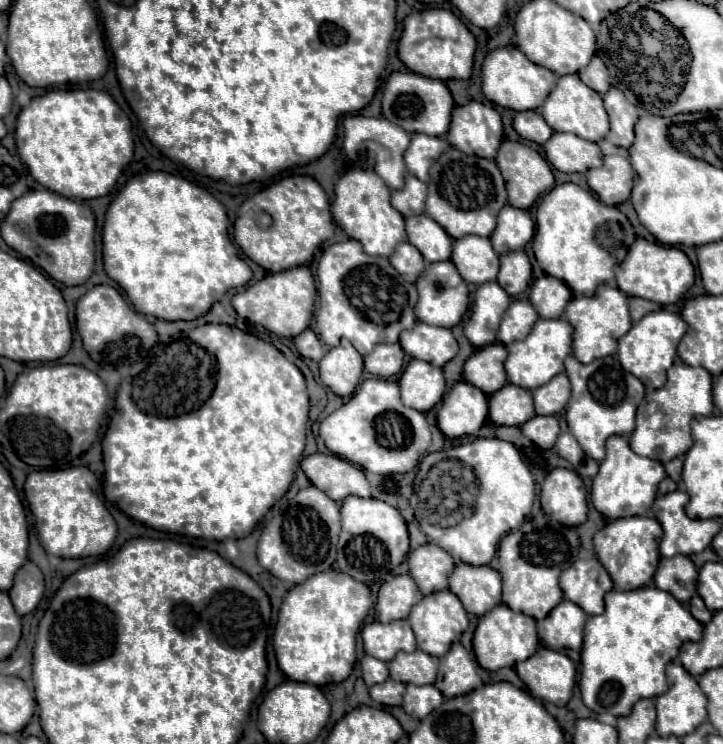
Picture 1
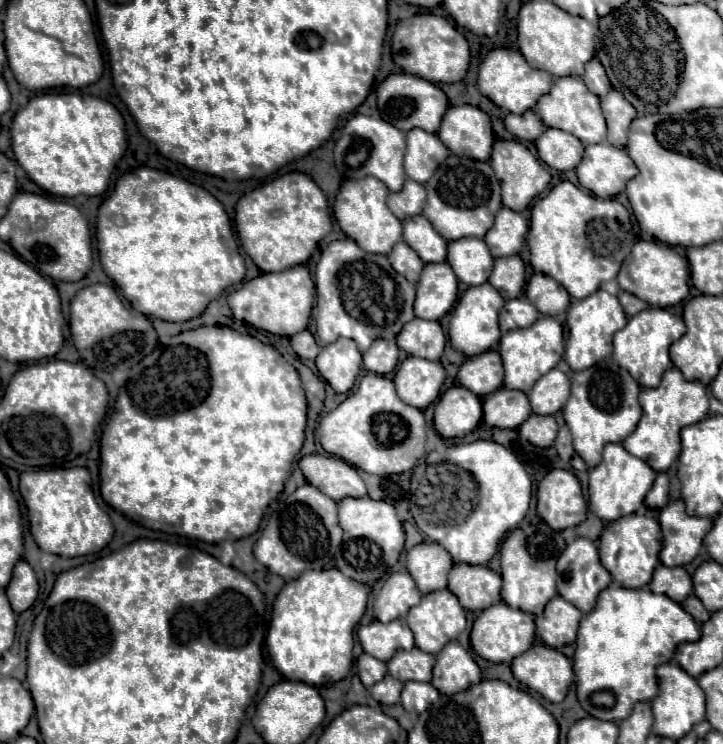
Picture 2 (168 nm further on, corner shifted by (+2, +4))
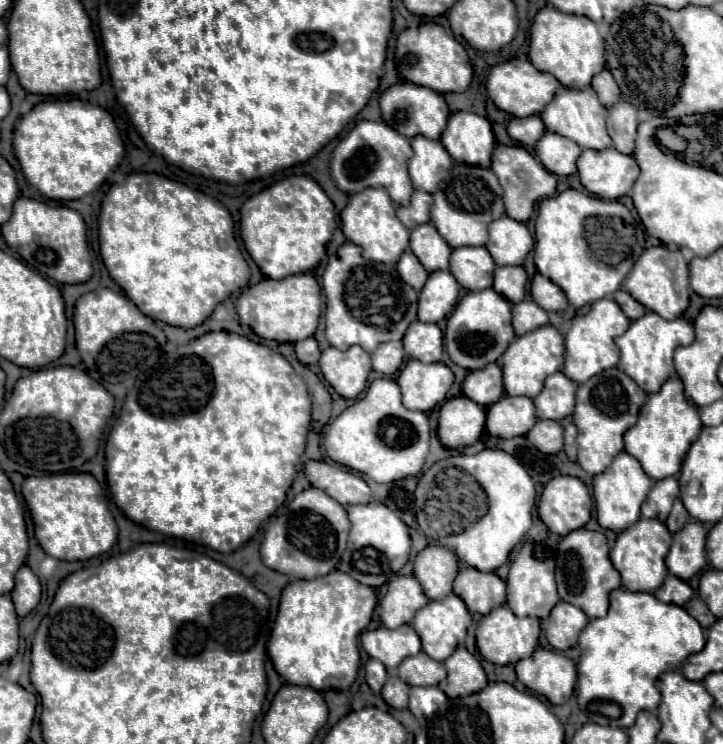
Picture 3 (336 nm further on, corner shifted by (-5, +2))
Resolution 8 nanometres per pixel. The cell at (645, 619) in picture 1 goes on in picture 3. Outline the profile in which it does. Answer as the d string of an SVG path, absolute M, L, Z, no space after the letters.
M616 588L616 590L610 592L610 608L608 608L608 614L604 618L590 620L588 626L582 630L580 640L578 640L578 646L580 646L580 652L582 652L580 654L580 660L578 660L578 706L586 712L586 716L590 718L590 722L596 722L596 724L602 724L602 726L614 726L614 728L630 728L634 724L634 718L636 718L636 714L640 710L654 710L660 704L660 692L656 688L658 676L662 672L666 672L666 670L676 670L690 654L700 652L704 648L704 644L706 644L706 636L704 636L702 626L682 606L660 602L654 594L648 594L648 592L630 592L626 588Z

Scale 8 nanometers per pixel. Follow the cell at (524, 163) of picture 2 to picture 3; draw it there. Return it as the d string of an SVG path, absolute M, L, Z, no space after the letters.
M496 146L490 168L498 176L498 182L500 182L502 190L504 190L506 214L510 214L510 218L518 218L518 222L526 222L532 216L536 200L552 196L556 192L556 176L550 174L542 166L542 162L538 162L522 146Z

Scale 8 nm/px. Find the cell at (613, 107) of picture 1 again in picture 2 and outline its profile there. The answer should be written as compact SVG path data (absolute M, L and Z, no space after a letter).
M611 90L605 98L601 98L601 110L607 120L607 142L625 148L629 126L635 120L635 108L623 98L621 92Z

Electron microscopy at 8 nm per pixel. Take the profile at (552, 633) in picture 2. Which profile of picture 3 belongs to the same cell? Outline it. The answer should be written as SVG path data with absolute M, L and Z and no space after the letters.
M558 602L548 618L542 620L542 630L556 650L568 650L578 644L578 636L588 624L588 616L570 602Z

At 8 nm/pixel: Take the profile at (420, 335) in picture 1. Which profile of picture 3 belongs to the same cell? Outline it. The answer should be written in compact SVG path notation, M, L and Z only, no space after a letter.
M412 322L410 330L404 334L404 350L408 358L416 358L420 362L440 362L444 354L442 330L436 324Z

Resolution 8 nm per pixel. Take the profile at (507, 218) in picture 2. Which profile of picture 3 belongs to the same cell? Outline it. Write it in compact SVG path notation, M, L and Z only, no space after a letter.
M502 216L488 226L490 240L486 248L490 250L494 262L498 266L516 266L522 264L528 252L534 246L534 238L530 236L524 222L518 222L510 216Z

